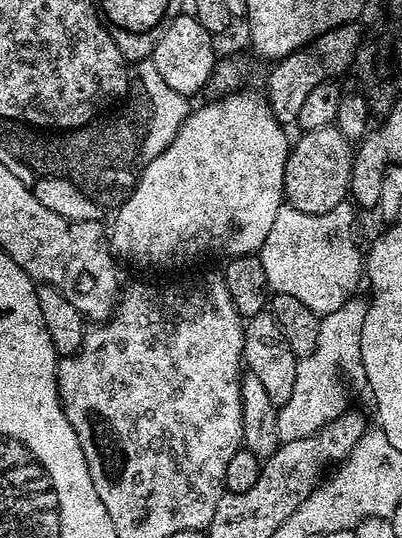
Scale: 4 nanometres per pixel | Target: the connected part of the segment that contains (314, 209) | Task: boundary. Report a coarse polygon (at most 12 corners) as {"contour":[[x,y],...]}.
{"contour":[[335,126],[297,135],[284,199],[320,215],[347,201],[353,145]]}

